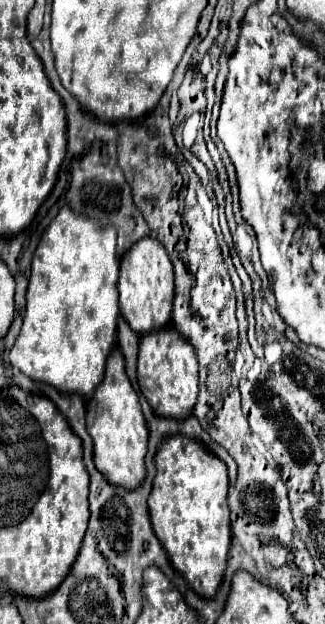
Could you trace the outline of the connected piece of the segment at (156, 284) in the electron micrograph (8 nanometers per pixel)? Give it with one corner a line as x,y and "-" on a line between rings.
143,237
135,247
131,247
129,253
123,255
117,287
121,295
121,315
125,317
129,327
135,329
135,333
153,333
171,323
175,295
173,265
165,247
155,237

